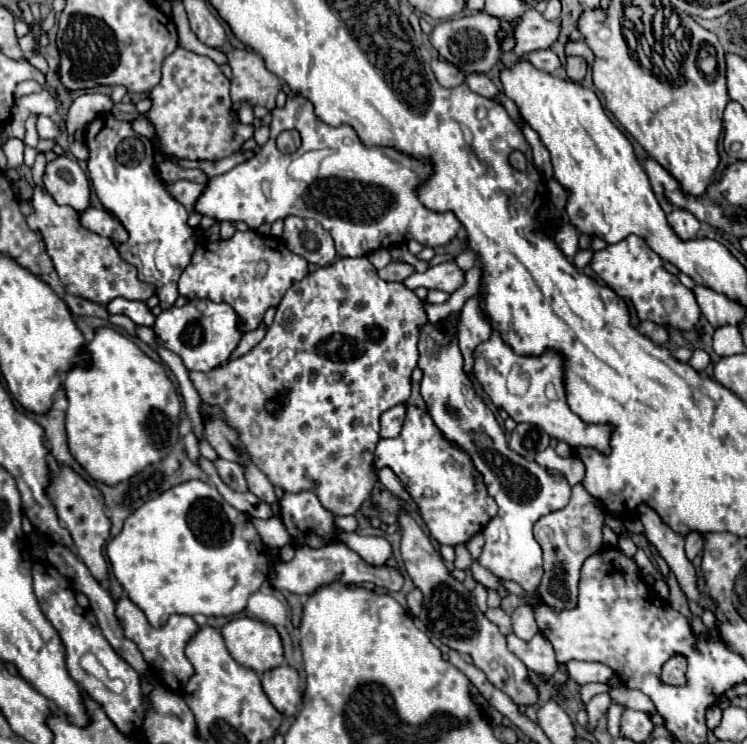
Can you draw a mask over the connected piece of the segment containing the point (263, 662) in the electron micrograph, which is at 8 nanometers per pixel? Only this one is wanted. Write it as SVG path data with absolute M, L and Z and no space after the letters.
M249 616L235 618L221 628L231 656L245 668L267 672L283 664L283 644L277 630Z

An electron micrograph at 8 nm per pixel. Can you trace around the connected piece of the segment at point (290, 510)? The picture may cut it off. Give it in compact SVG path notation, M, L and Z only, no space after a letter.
M287 492L281 500L281 518L289 534L297 544L307 544L319 548L333 540L339 530L333 522L333 514L325 510L317 496L311 492L291 494Z

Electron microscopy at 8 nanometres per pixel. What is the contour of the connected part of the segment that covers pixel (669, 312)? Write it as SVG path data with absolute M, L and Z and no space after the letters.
M635 234L623 238L617 244L609 244L605 250L593 254L593 272L623 300L629 300L639 320L651 320L667 330L695 330L701 310L689 288L685 288L677 276L663 268L663 260L647 246L647 242Z

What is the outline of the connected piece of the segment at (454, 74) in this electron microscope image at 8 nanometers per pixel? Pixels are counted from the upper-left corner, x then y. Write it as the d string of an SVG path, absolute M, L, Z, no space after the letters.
M439 58L431 60L431 70L433 70L435 78L439 80L439 84L443 88L455 88L455 86L463 84L463 80L465 80L465 76L463 76L463 72L459 68L455 68L455 66L439 60Z

